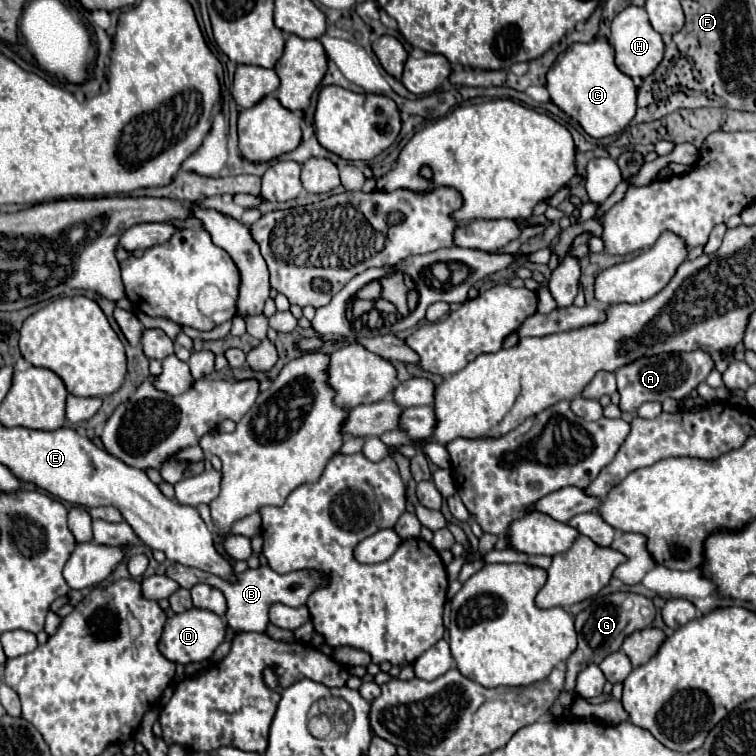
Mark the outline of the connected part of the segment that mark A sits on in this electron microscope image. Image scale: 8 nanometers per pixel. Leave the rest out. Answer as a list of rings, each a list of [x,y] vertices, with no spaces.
[[[704,350],[694,352],[676,352],[676,354],[660,354],[652,358],[640,358],[628,366],[622,366],[616,370],[618,380],[618,392],[620,392],[620,410],[634,412],[644,402],[656,400],[662,402],[664,398],[672,396],[676,400],[686,398],[700,382],[706,380],[706,376],[714,370],[714,360]]]

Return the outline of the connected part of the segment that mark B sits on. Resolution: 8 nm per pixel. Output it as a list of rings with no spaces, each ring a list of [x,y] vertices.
[[[180,564],[170,566],[166,574],[170,578],[174,578],[176,582],[180,582],[182,588],[190,588],[196,582],[204,582],[204,584],[218,588],[226,598],[226,604],[228,604],[226,622],[234,632],[264,632],[268,626],[268,610],[272,604],[280,602],[286,606],[302,606],[314,590],[324,588],[330,582],[330,576],[320,572],[320,570],[308,570],[306,568],[306,570],[294,570],[288,574],[276,574],[268,566],[256,568],[256,570],[246,570],[242,574],[234,574],[234,578],[236,578],[234,582],[228,582],[220,576],[208,574],[208,572],[198,570],[198,568],[188,568],[188,566],[180,566]]]

